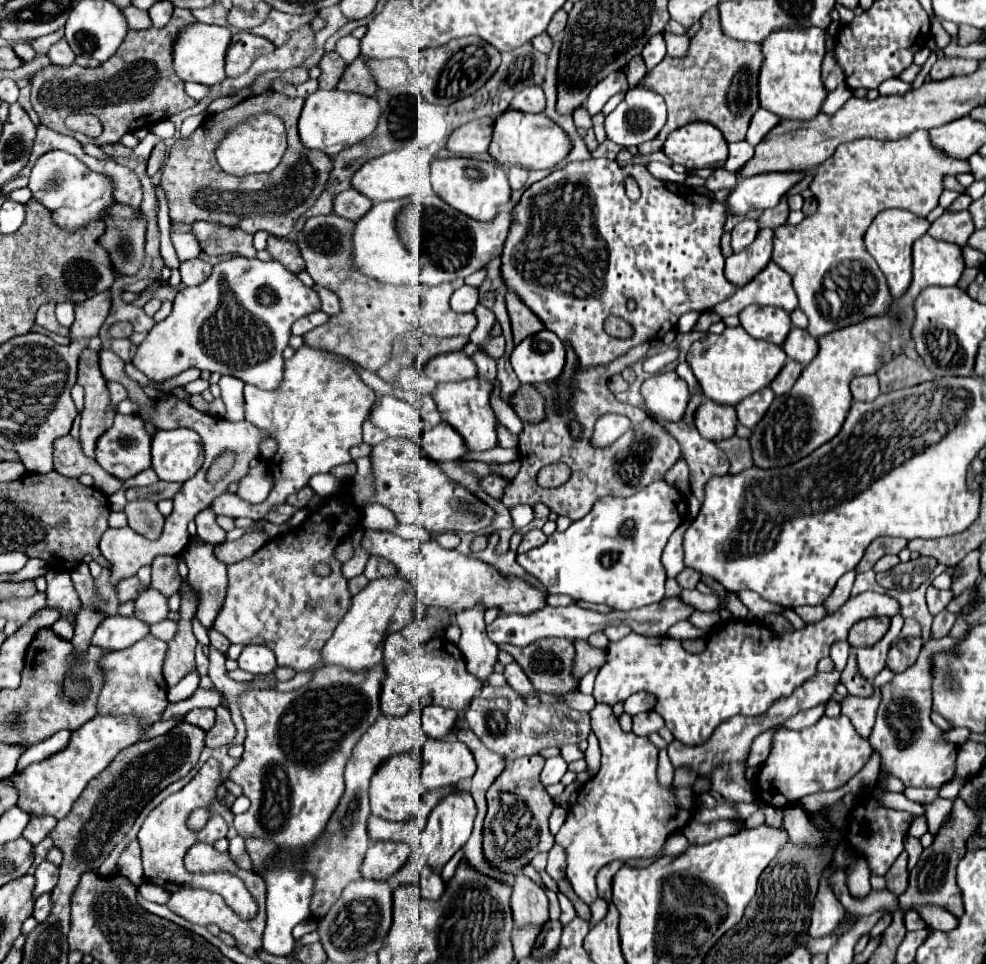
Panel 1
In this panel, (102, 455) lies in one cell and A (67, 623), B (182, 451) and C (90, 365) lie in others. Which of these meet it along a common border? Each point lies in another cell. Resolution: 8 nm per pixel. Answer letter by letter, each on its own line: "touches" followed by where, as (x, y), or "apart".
A: apart
B: touches (150, 450)
C: touches (103, 432)

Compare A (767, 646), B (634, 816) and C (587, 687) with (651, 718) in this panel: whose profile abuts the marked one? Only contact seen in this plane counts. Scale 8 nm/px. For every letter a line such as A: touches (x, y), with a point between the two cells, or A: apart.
A: touches (661, 716)
B: touches (637, 734)
C: apart

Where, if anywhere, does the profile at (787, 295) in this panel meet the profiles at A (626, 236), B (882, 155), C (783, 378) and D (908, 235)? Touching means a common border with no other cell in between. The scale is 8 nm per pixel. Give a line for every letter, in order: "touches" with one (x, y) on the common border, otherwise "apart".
A: touches (725, 299)
B: touches (792, 280)
C: apart
D: apart

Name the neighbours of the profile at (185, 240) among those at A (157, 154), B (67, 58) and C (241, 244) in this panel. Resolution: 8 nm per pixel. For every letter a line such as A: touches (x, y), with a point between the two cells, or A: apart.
A: apart
B: apart
C: touches (197, 241)

